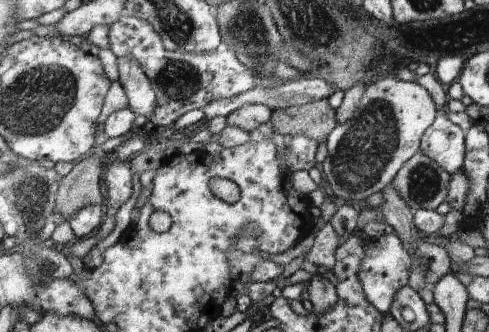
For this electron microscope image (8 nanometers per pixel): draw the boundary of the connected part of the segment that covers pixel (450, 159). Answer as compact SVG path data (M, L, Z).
M440 111L423 134L419 149L452 176L463 166L466 152L465 132Z

